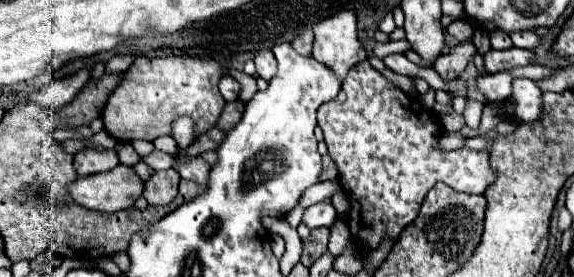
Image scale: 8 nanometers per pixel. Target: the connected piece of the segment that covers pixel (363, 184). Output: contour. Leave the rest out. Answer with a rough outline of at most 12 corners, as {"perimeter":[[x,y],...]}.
{"perimeter":[[369,62],[319,108],[351,198],[377,248],[437,180],[483,194],[477,150],[441,152],[439,118]]}

